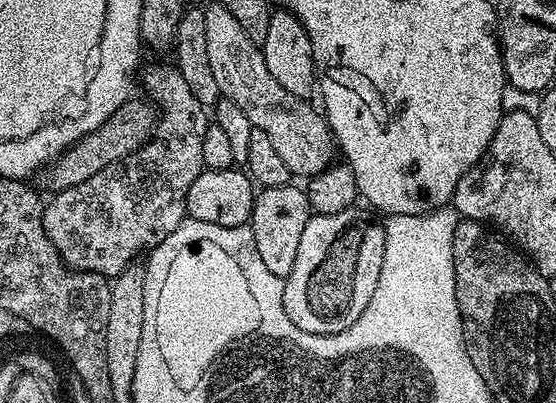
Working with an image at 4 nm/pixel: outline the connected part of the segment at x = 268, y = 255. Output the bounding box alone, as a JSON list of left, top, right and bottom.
[251,185,310,280]

